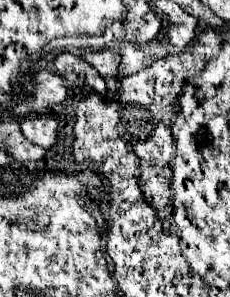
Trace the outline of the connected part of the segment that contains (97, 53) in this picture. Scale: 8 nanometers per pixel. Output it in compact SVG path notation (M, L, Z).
M87 50L83 54L83 60L89 62L93 68L99 70L105 82L117 82L117 68L121 62L119 52L115 50Z

